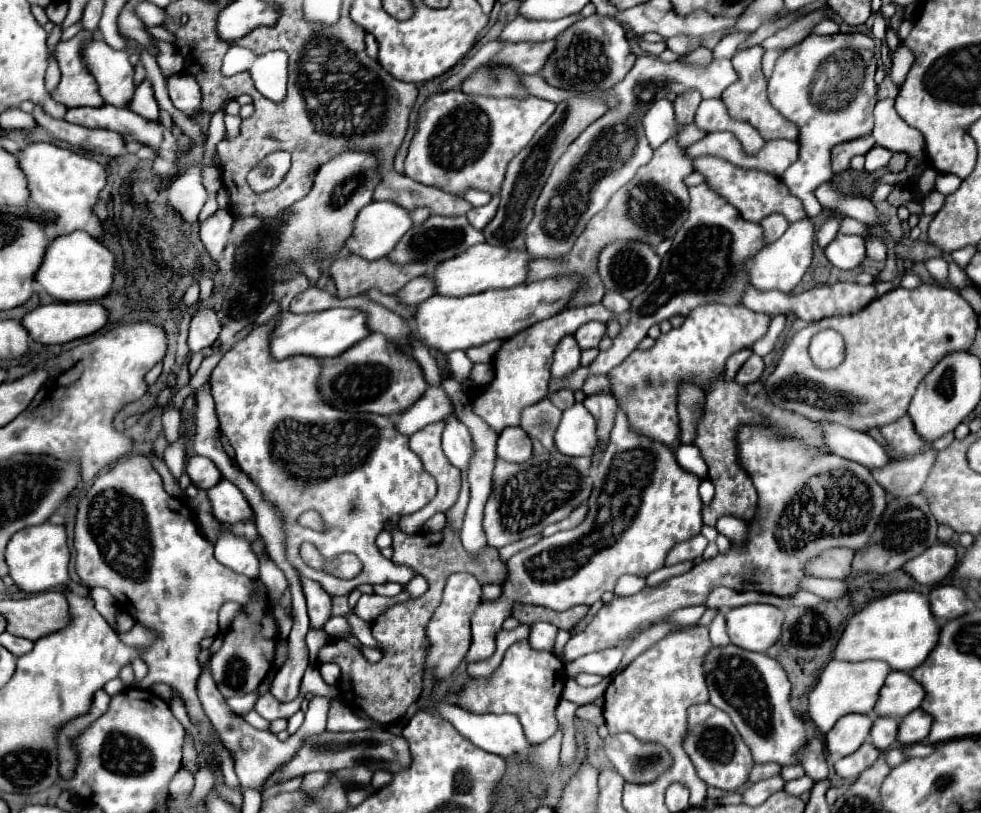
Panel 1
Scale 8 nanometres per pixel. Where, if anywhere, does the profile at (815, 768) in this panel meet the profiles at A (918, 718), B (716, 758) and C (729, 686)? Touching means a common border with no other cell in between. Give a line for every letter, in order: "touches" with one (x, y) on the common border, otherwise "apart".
A: apart
B: apart
C: touches (801, 750)

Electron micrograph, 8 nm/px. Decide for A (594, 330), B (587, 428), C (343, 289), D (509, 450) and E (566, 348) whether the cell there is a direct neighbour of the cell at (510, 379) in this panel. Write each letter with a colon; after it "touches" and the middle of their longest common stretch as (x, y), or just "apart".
A: touches (589, 321)
B: apart
C: apart
D: touches (508, 427)
E: touches (553, 352)

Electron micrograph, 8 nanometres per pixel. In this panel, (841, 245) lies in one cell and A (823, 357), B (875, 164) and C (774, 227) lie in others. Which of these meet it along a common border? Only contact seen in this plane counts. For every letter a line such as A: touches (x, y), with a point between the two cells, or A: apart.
A: apart
B: apart
C: apart

